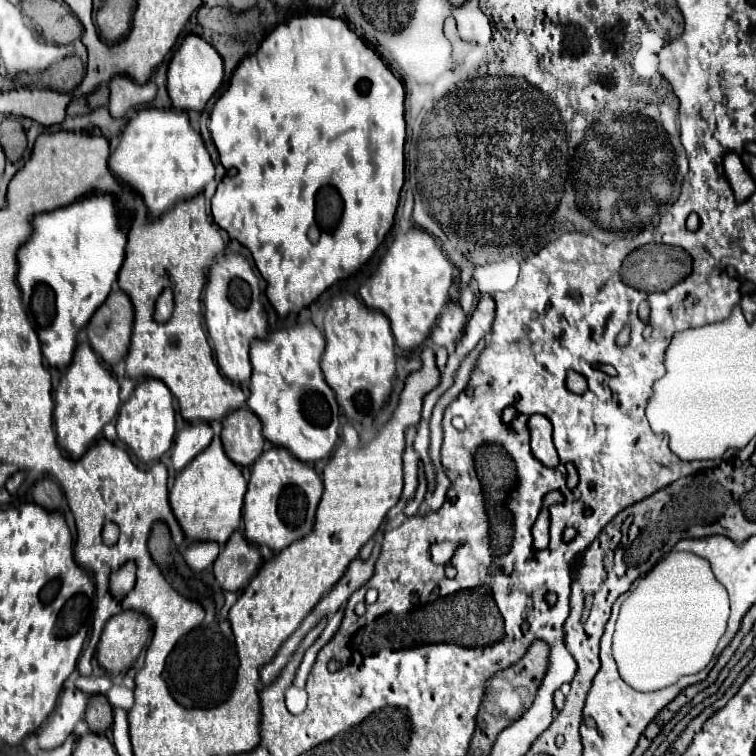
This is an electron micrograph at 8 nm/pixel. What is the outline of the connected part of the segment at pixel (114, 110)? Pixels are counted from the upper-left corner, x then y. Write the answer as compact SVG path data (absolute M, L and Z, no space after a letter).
M114 77L110 83L110 103L108 111L114 119L122 119L130 109L150 103L156 97L156 85L154 81L148 81L146 85L132 83L128 77Z

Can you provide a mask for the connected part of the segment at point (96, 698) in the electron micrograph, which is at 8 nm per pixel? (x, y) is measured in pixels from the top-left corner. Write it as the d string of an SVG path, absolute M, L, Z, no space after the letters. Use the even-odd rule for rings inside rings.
M92 695L86 709L86 723L92 733L106 733L112 727L112 705L104 695Z

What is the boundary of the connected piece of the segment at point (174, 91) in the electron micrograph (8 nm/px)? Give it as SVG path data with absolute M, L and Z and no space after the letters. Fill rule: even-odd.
M188 35L168 65L168 95L180 111L202 111L206 101L220 89L224 77L222 57L202 37Z

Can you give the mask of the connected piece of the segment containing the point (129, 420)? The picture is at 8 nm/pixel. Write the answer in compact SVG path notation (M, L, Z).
M146 379L136 385L132 397L120 405L120 413L116 419L118 439L144 463L158 461L170 447L174 439L174 407L170 389L158 379Z

